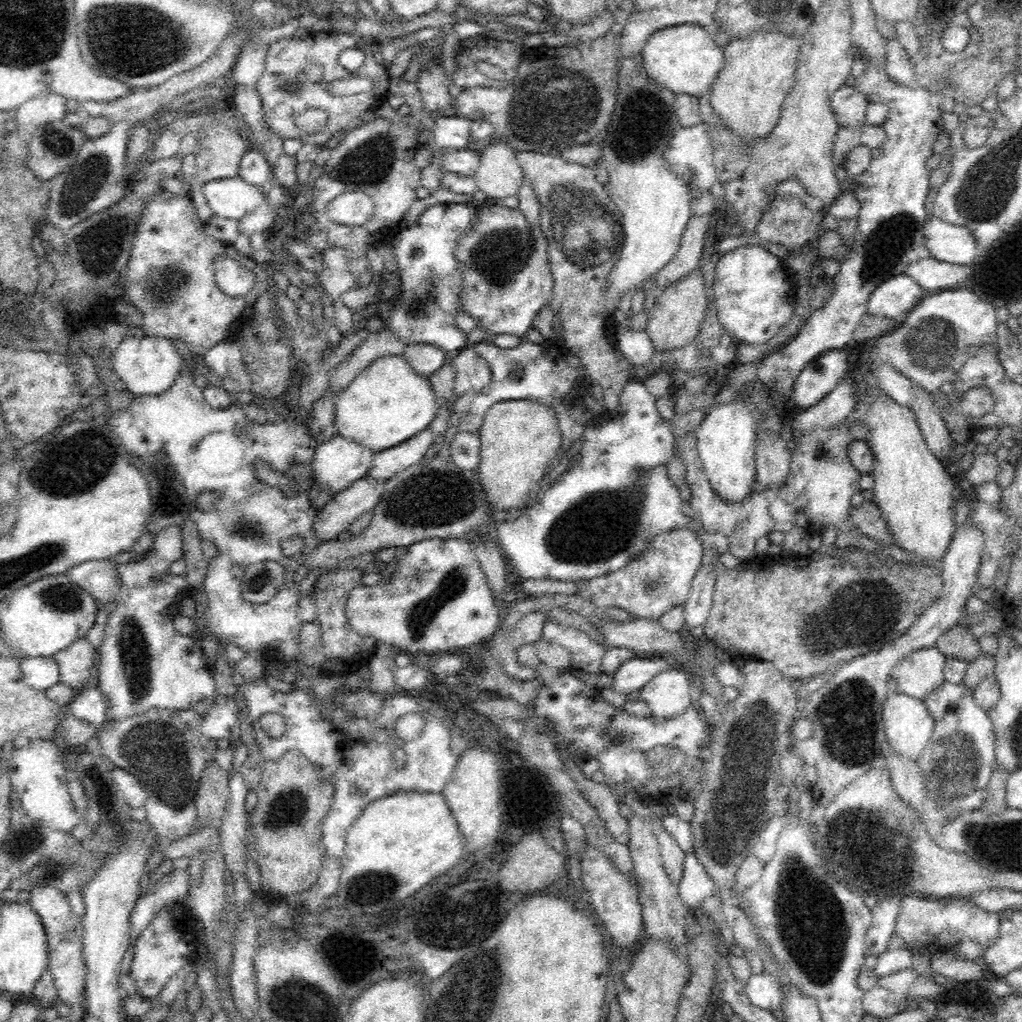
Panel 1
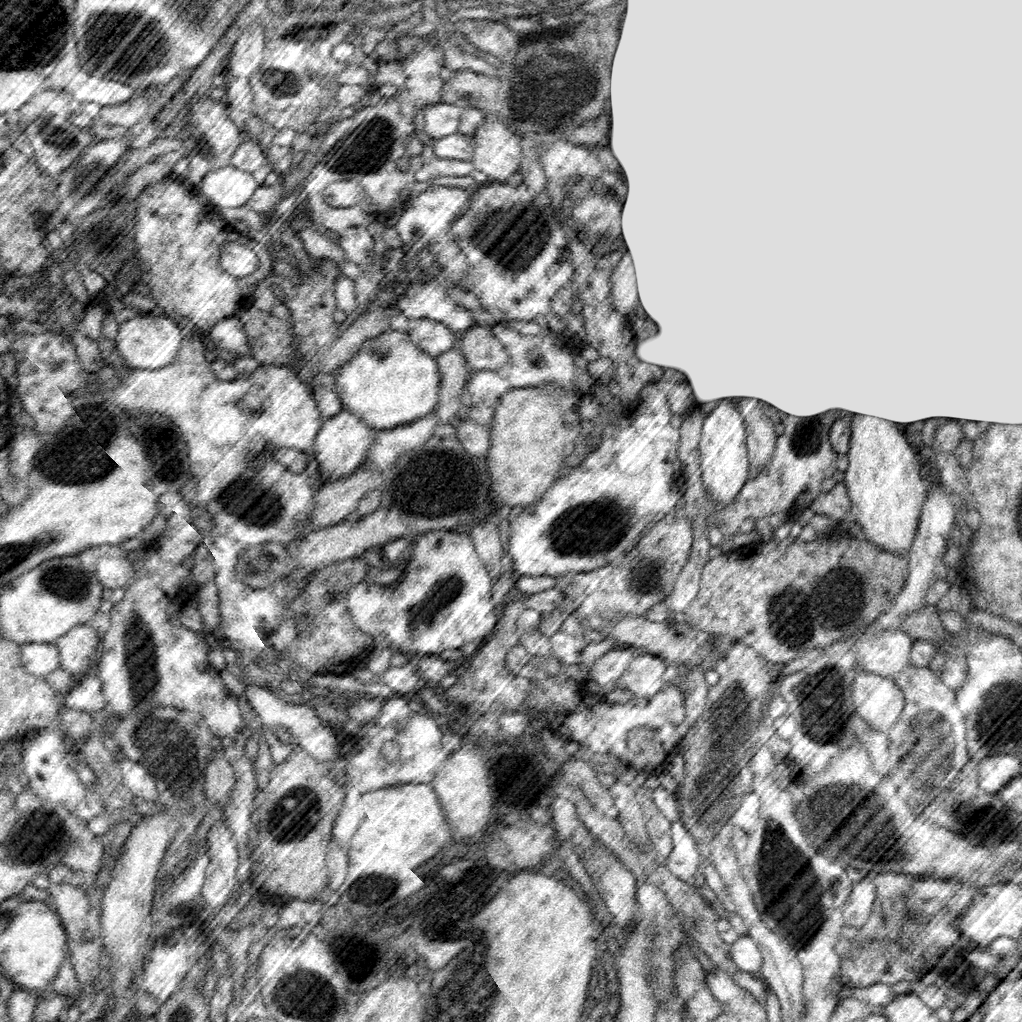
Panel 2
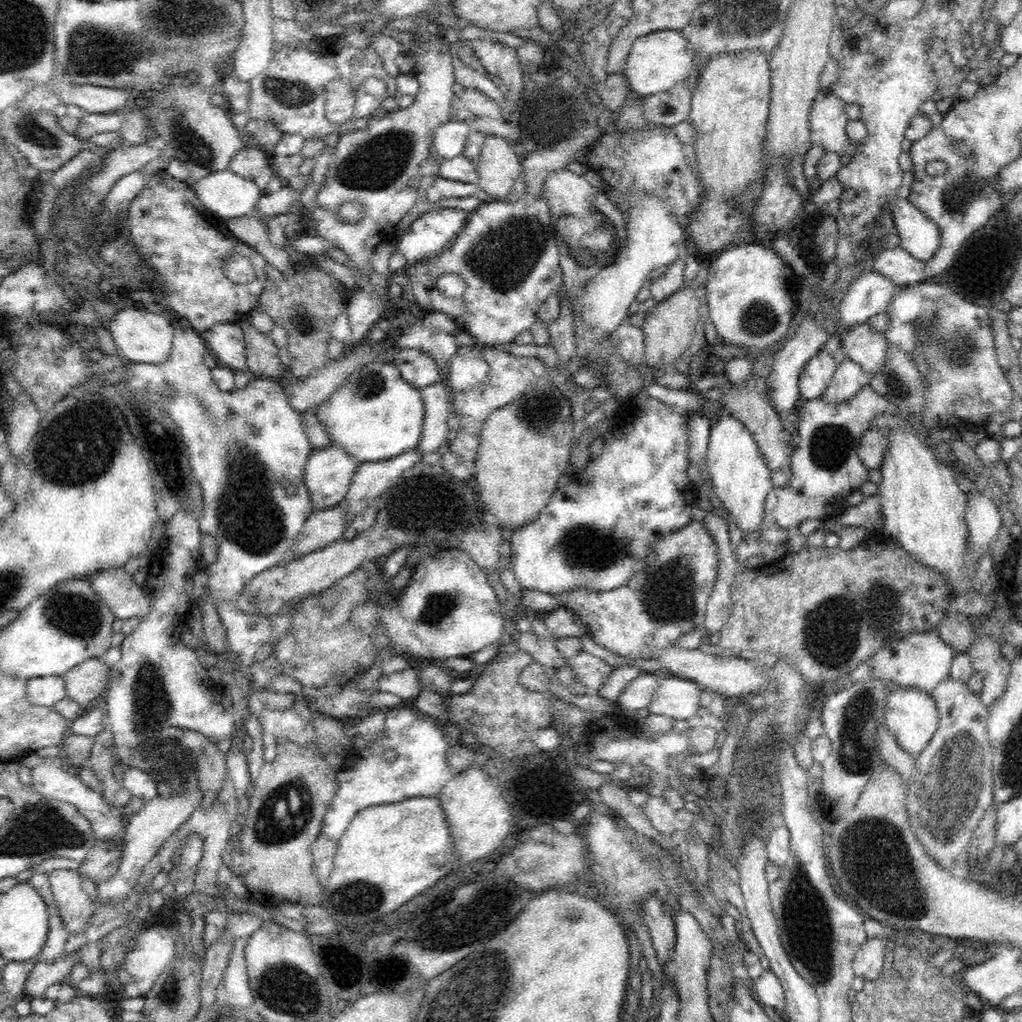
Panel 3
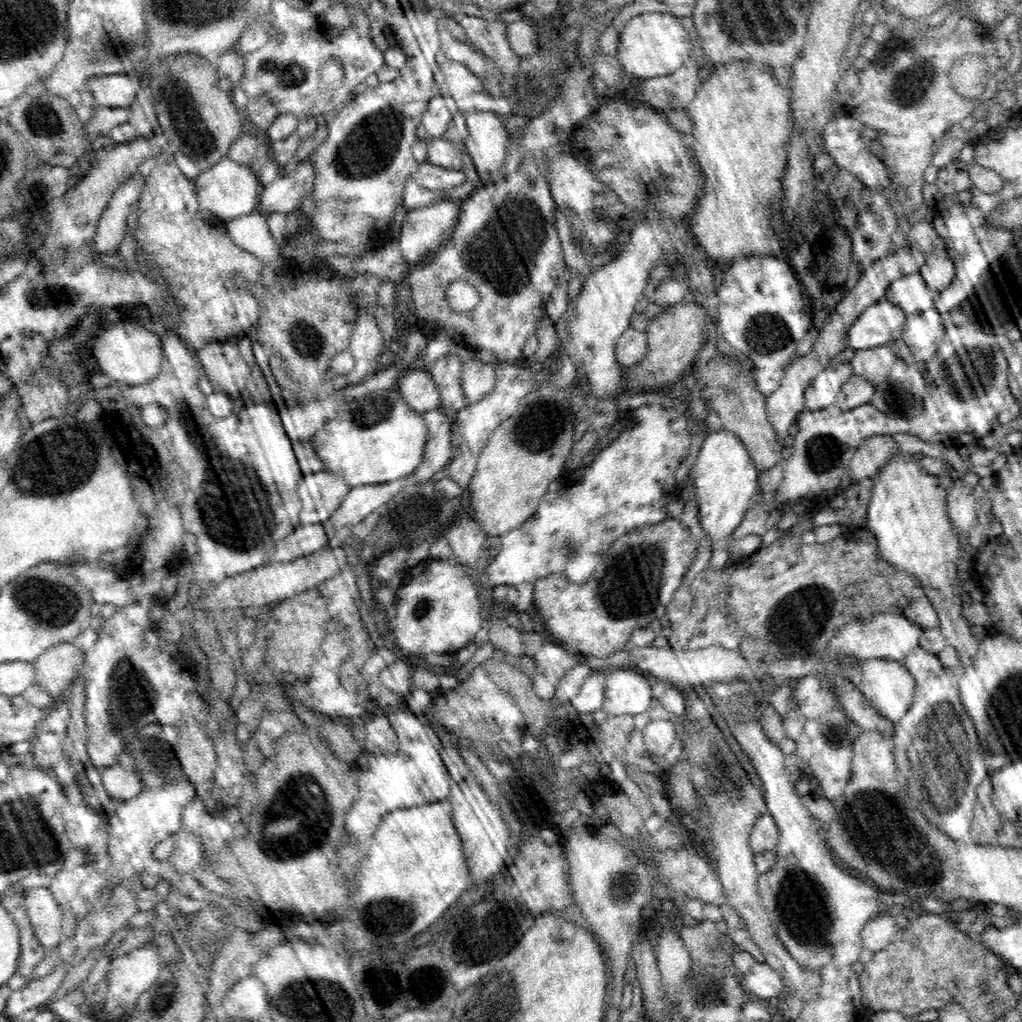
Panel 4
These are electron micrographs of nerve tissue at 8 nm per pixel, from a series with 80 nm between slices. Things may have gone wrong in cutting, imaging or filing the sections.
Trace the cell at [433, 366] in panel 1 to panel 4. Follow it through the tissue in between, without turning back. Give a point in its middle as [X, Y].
[417, 389]

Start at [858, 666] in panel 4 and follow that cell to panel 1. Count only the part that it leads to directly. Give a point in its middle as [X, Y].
[908, 724]

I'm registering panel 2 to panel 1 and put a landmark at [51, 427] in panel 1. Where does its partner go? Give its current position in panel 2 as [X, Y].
[68, 416]

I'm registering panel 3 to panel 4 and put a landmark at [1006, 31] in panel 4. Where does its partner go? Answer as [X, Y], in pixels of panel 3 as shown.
[975, 1]

